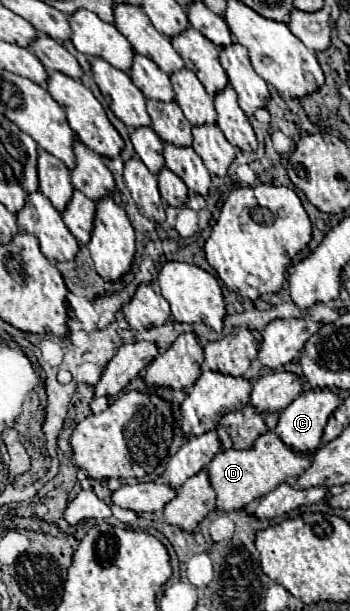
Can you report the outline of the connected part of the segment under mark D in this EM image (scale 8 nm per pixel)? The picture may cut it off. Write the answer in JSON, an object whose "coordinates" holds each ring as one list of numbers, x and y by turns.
{"coordinates":[[266,432,256,438,254,446,248,450,220,450,210,466,210,482,216,490,216,500,220,510,238,510,248,506,252,500,272,492,278,484,282,484,286,478,298,478,302,472,312,464,314,452,296,452,290,446,286,446,276,432]]}

